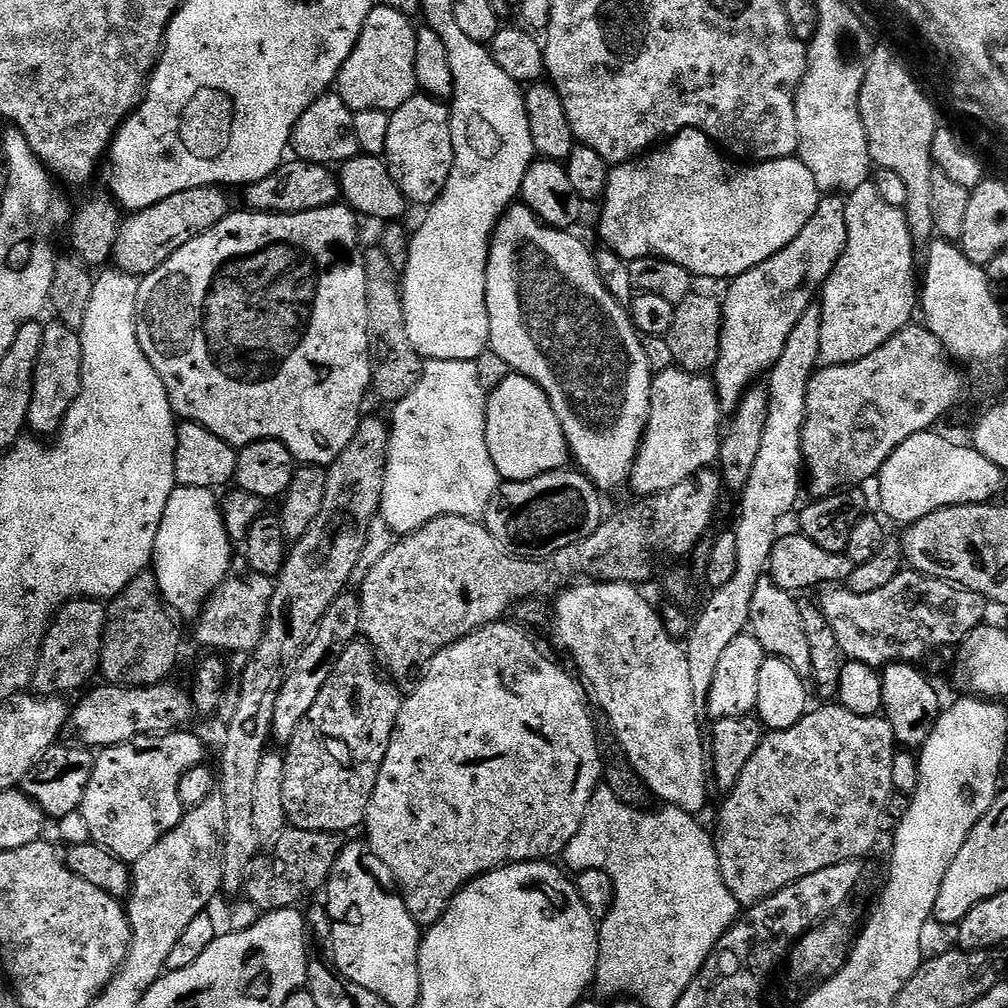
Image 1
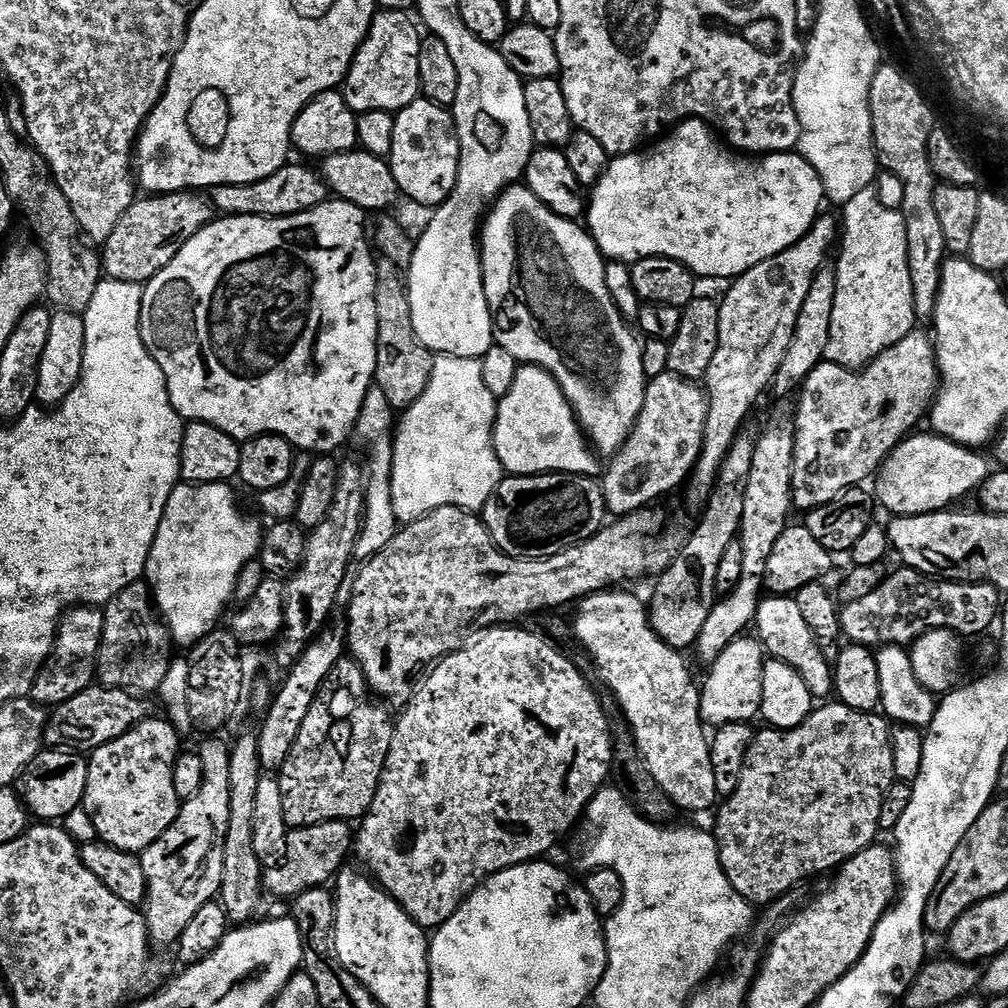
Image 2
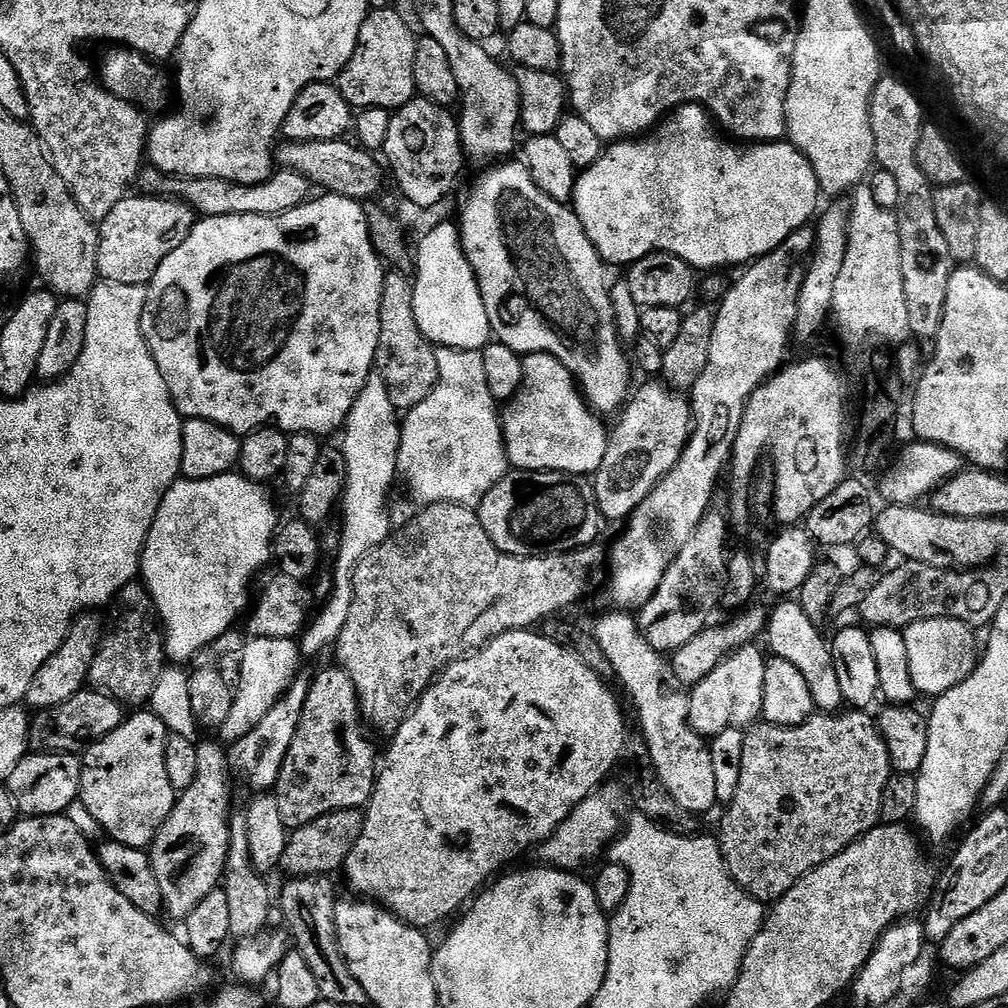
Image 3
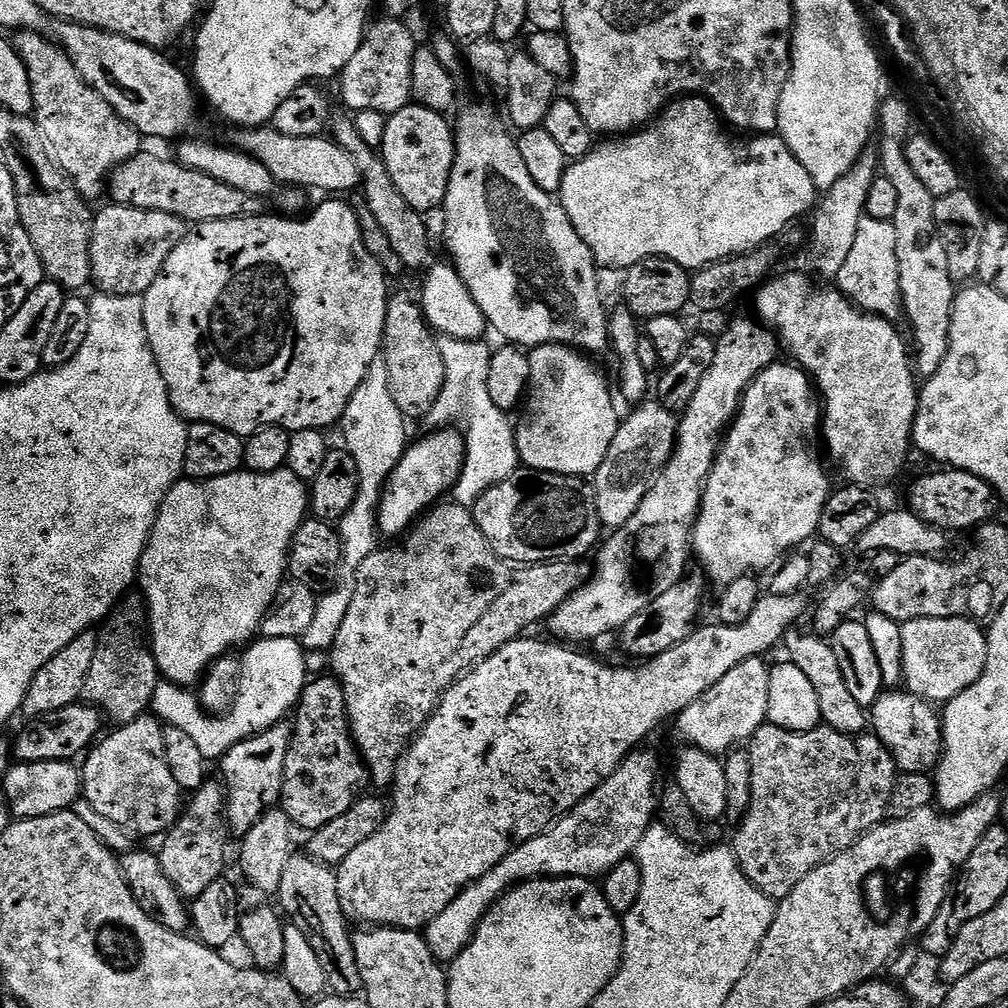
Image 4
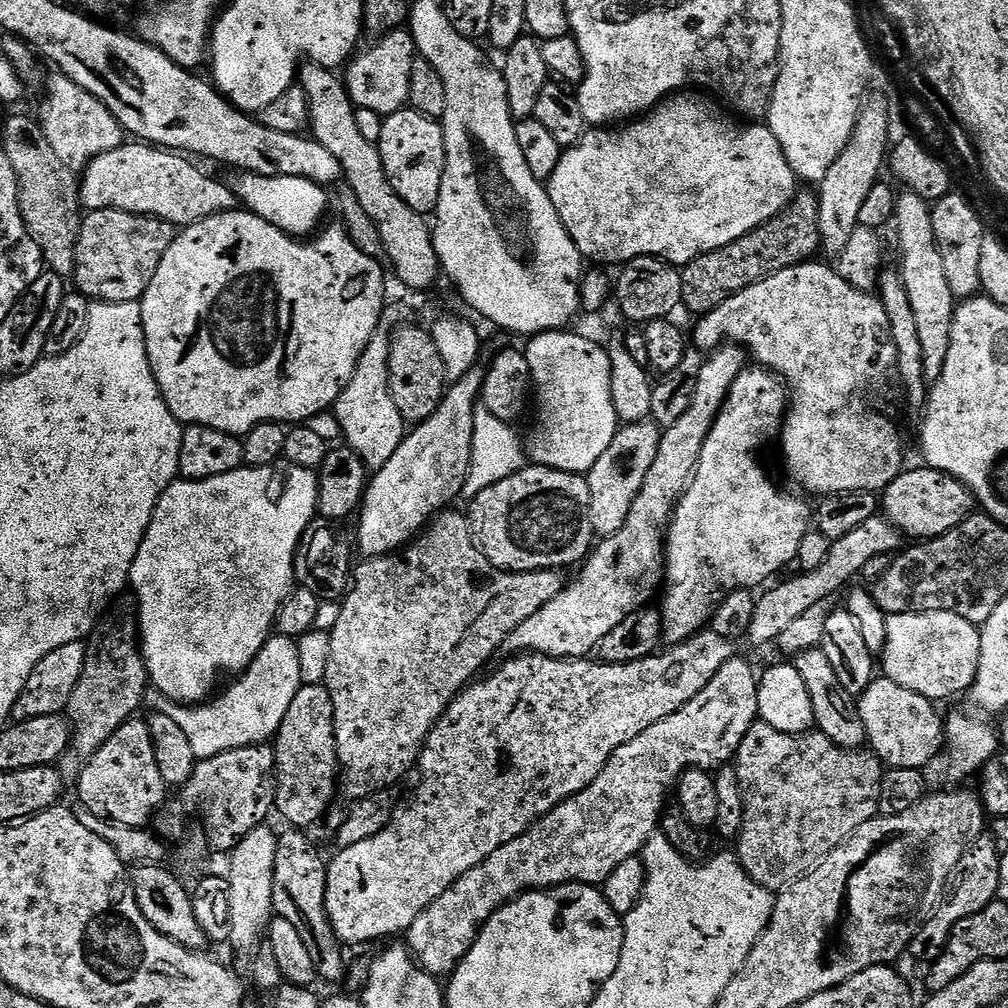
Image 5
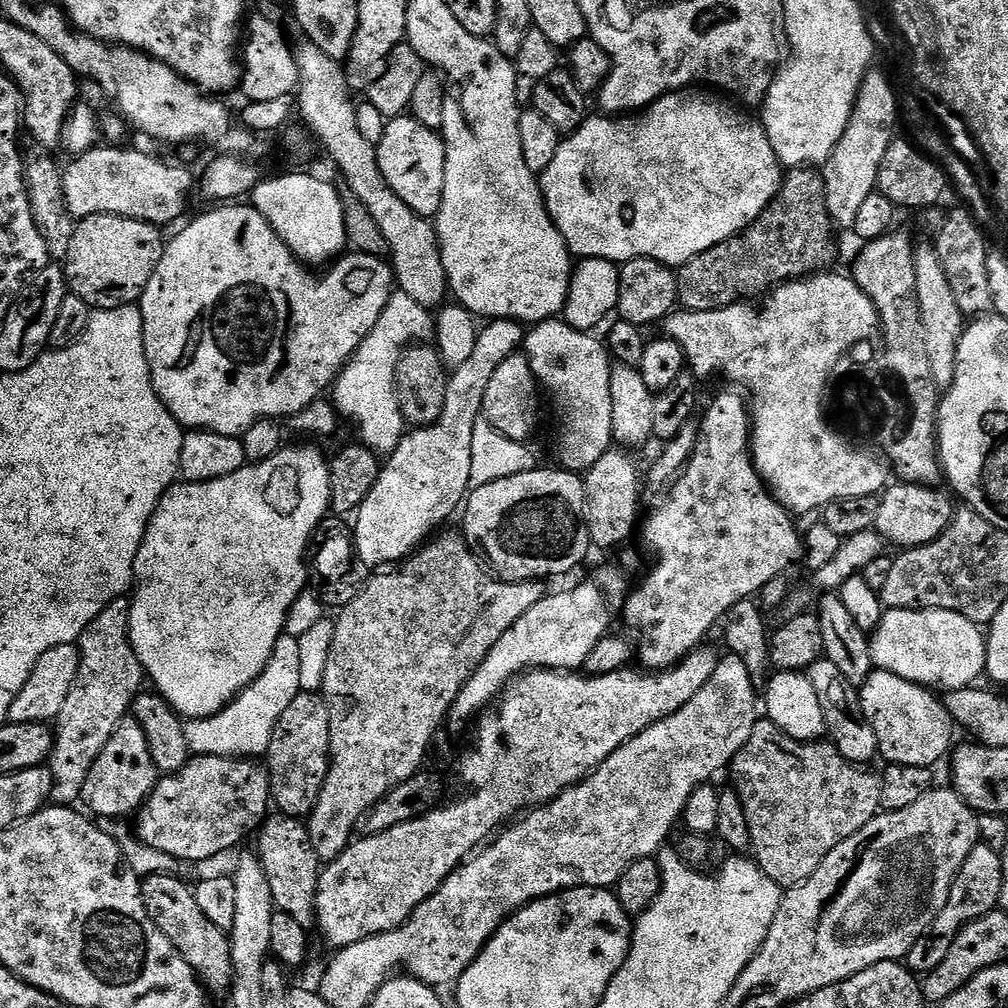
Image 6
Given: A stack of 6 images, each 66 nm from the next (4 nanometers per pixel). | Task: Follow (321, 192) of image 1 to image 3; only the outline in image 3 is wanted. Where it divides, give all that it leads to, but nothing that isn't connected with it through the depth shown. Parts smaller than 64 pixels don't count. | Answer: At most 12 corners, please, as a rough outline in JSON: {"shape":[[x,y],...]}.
{"shape":[[289,168],[260,184],[144,170],[144,194],[167,193],[201,217],[281,216],[310,199]]}

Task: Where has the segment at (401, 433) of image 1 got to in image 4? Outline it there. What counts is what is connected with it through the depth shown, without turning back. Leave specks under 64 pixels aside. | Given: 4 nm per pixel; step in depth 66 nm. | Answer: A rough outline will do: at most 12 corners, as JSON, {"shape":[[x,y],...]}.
{"shape":[[440,336],[444,385],[426,417],[462,429],[454,500],[521,467],[513,421],[487,393],[494,352]]}

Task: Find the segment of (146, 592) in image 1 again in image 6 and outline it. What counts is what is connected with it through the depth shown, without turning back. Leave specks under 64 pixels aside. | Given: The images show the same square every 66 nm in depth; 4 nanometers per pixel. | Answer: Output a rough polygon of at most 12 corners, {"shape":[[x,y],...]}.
{"shape":[[127,599],[80,635],[54,724],[51,799],[81,799],[146,673]]}

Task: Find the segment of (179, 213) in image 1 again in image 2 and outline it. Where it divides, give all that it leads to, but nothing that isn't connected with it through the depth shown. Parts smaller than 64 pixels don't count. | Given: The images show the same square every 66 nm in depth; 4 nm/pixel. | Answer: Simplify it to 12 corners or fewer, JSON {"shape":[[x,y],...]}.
{"shape":[[191,191],[133,202],[103,275],[145,285],[214,219]]}

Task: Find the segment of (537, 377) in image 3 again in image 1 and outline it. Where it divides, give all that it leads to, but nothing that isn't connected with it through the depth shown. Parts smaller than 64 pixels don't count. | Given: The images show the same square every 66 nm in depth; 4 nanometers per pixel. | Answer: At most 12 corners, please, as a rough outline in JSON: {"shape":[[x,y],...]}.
{"shape":[[509,374],[487,393],[501,481],[569,467],[550,398]]}

